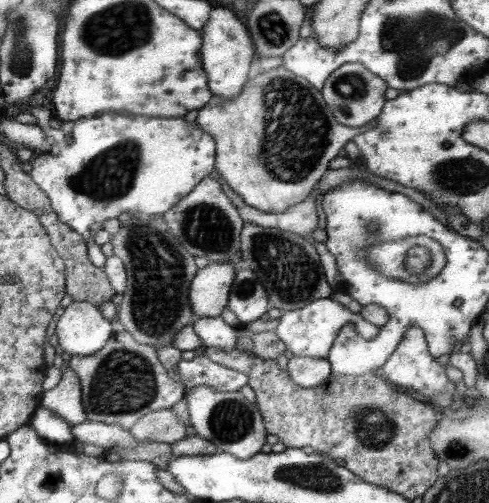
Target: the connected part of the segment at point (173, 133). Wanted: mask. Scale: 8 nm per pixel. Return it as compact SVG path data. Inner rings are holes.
M101 115L95 119L85 119L81 133L77 133L71 143L61 146L60 154L52 152L36 155L32 176L41 189L53 201L53 208L60 218L75 231L91 240L91 225L115 219L121 213L138 216L159 217L168 213L181 199L205 179L216 166L216 149L213 137L201 129L196 122L187 123L181 118L123 117L123 115Z

